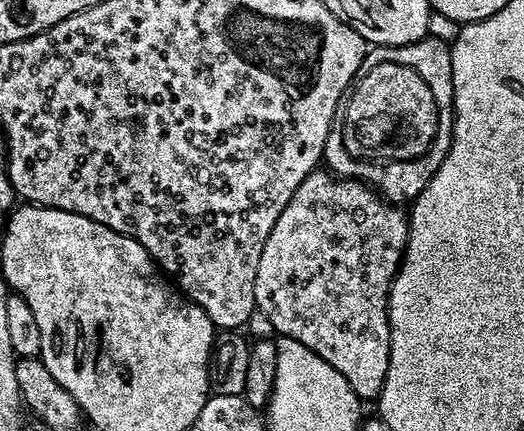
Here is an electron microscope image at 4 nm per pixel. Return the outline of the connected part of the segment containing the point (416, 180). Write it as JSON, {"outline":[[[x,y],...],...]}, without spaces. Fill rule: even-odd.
{"outline":[[[429,36],[409,46],[372,46],[371,48],[374,49],[376,54],[396,54],[396,58],[400,58],[400,66],[404,62],[410,62],[411,65],[408,70],[411,71],[421,83],[424,81],[425,88],[423,87],[423,89],[434,93],[442,107],[443,123],[439,129],[439,138],[436,138],[436,145],[434,145],[434,148],[427,150],[425,155],[421,156],[419,160],[407,161],[399,165],[388,165],[386,168],[378,168],[377,166],[371,166],[370,164],[361,162],[353,165],[353,170],[350,170],[351,177],[371,184],[383,197],[387,198],[389,202],[393,204],[404,204],[400,202],[405,202],[405,204],[408,204],[424,191],[426,184],[434,176],[434,172],[438,172],[438,168],[442,164],[442,160],[448,155],[448,149],[452,143],[452,120],[454,117],[452,113],[452,51],[447,41],[445,43],[439,42],[435,36]]]}

